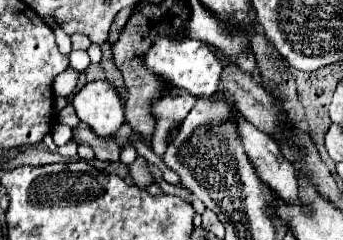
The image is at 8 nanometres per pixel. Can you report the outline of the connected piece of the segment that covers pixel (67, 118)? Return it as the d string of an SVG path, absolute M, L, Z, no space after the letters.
M67 104L58 114L58 120L64 125L68 125L72 129L77 127L80 120L78 119L74 108L71 104Z

